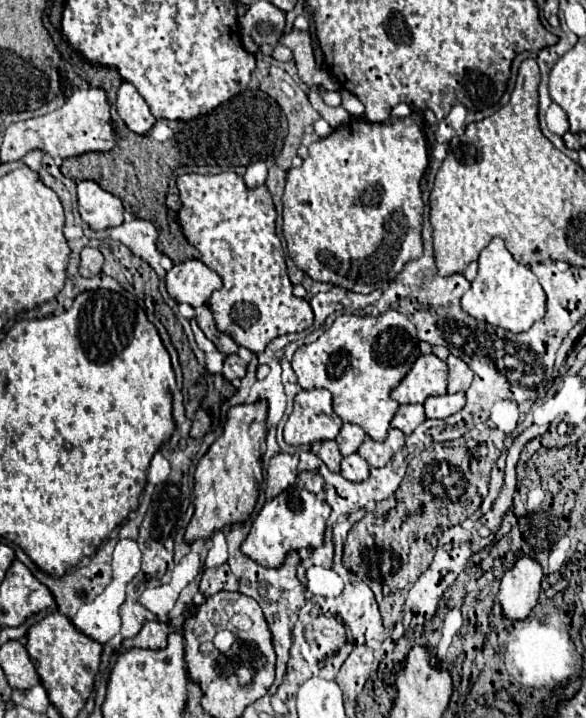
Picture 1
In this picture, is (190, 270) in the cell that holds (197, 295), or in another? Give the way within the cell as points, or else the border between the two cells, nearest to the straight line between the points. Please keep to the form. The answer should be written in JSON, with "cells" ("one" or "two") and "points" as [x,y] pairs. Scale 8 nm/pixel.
{"cells":"one","points":[[188,284]]}

